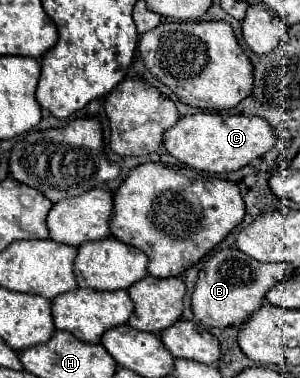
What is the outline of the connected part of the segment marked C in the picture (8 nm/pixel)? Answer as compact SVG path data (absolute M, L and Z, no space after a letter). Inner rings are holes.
M196 113L180 117L174 127L166 131L166 151L176 157L180 163L208 173L228 173L238 171L250 165L254 159L264 157L276 145L276 131L274 127L264 121L262 117L246 117L246 115L220 115L220 113Z

